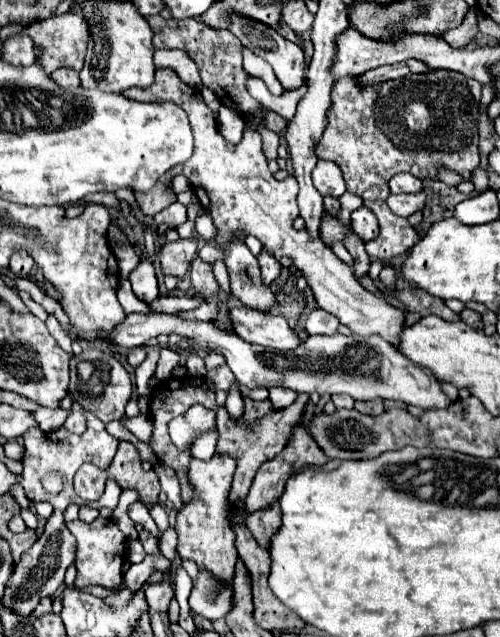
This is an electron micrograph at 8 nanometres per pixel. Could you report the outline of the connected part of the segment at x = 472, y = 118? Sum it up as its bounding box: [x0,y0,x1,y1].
[316,70,482,260]

